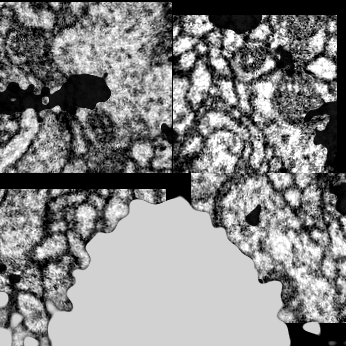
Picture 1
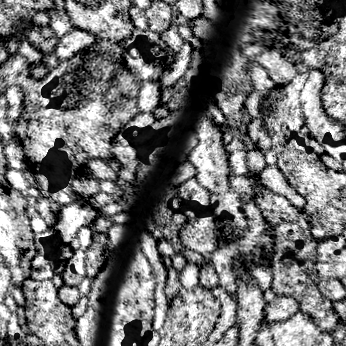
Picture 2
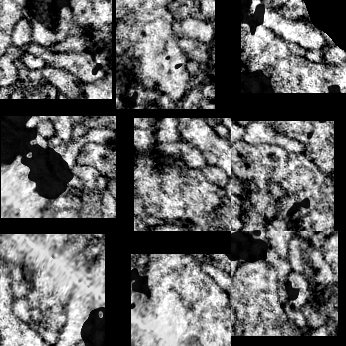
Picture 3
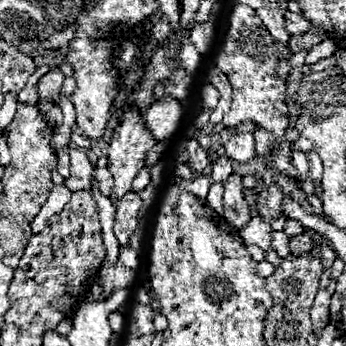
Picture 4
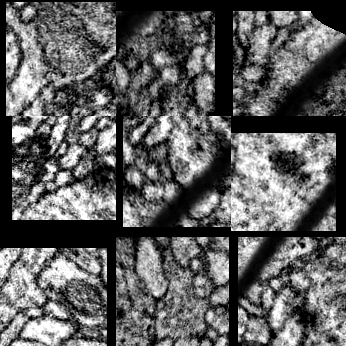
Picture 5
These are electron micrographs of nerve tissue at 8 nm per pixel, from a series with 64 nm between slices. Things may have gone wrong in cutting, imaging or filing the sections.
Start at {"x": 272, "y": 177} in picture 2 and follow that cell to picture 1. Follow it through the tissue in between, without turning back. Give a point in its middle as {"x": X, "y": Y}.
{"x": 49, "y": 250}

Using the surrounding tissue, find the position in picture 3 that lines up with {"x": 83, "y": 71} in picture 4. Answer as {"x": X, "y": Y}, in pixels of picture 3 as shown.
{"x": 161, "y": 36}

